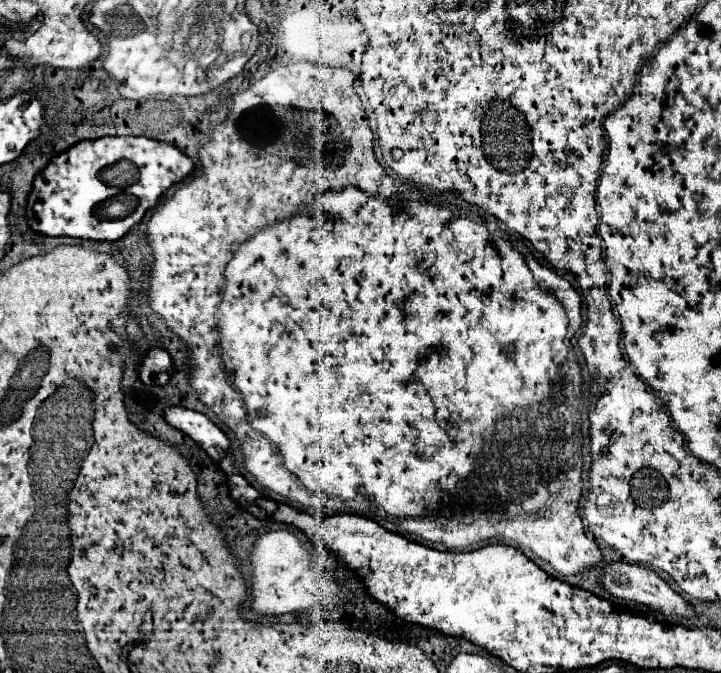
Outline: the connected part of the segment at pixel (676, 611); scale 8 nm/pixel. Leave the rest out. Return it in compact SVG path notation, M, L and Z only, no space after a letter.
M615 562L609 564L603 570L603 588L617 596L617 598L625 598L625 600L633 600L633 602L641 602L645 606L649 606L651 610L659 610L663 614L673 614L673 616L685 616L685 618L693 618L695 610L693 606L681 596L677 594L661 576L657 576L653 570L643 568L643 566L633 566L633 564L625 564L625 562Z

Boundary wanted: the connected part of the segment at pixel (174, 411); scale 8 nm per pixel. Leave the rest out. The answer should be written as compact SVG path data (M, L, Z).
M169 406L163 410L163 418L175 430L181 430L189 438L213 438L213 444L229 444L227 436L205 416L181 406Z

